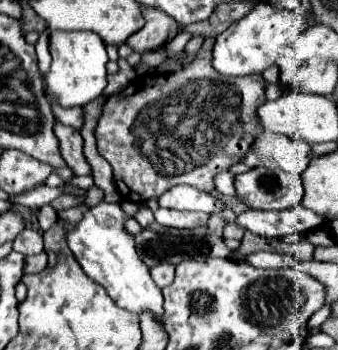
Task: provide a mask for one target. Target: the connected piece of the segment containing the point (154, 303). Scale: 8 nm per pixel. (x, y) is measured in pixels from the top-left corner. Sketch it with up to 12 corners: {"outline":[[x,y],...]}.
{"outline":[[99,203],[67,235],[83,271],[121,309],[163,321],[163,295]]}

